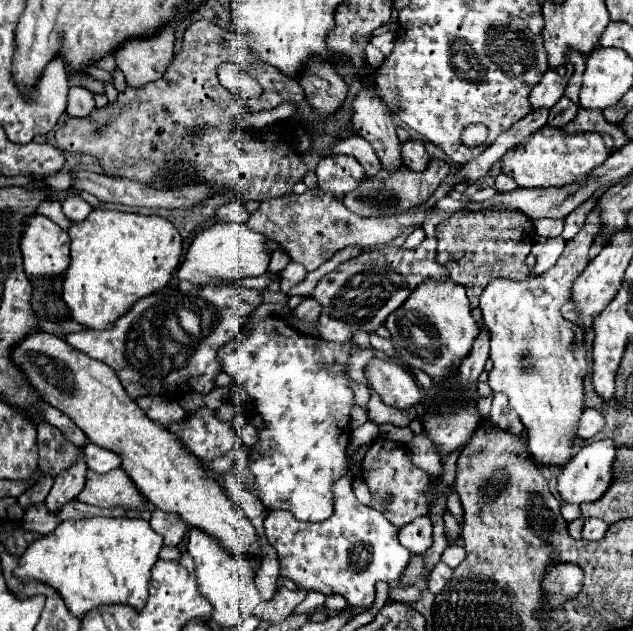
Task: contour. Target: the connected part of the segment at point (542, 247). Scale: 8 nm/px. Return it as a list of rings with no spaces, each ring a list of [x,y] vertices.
[[[539,236],[531,248],[531,254],[537,258],[537,264],[531,274],[541,274],[547,268],[551,268],[557,262],[557,258],[561,256],[563,246],[565,246],[565,240],[561,236],[559,238],[541,238]]]

